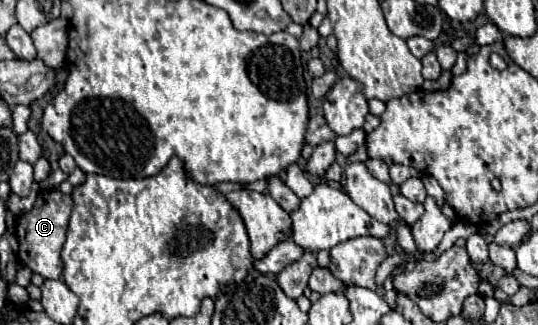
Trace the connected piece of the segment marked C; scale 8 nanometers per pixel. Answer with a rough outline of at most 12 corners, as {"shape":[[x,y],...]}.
{"shape":[[59,189],[37,195],[17,219],[19,255],[59,279],[73,211]]}

